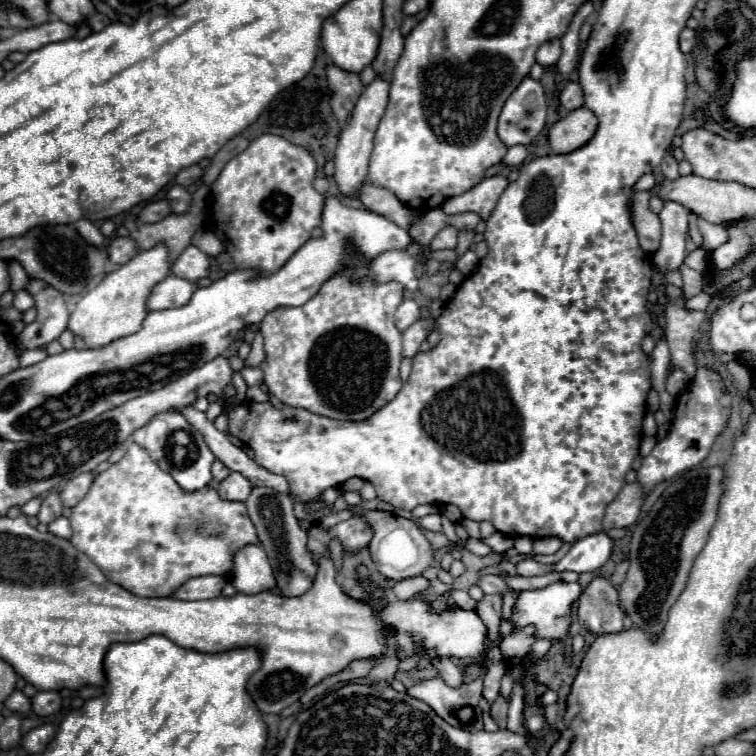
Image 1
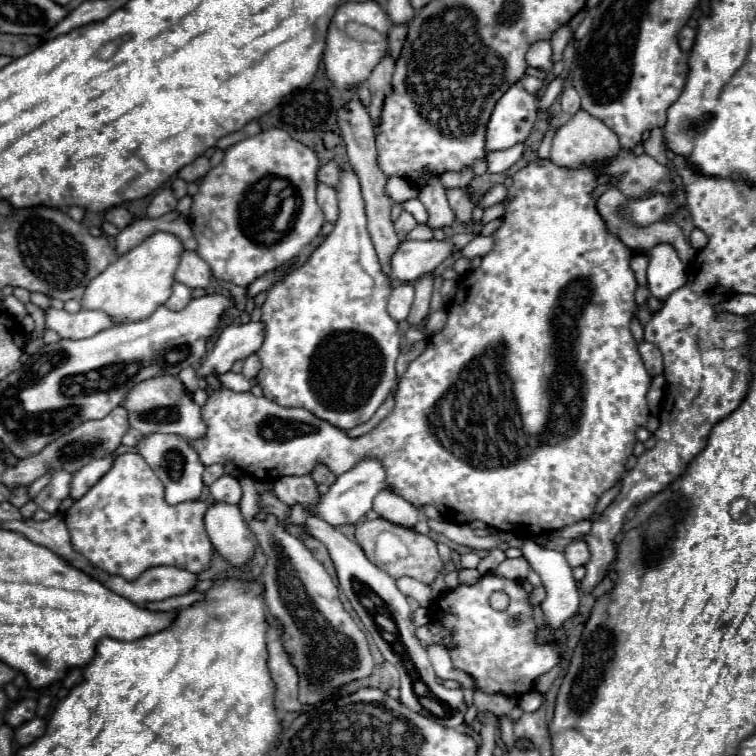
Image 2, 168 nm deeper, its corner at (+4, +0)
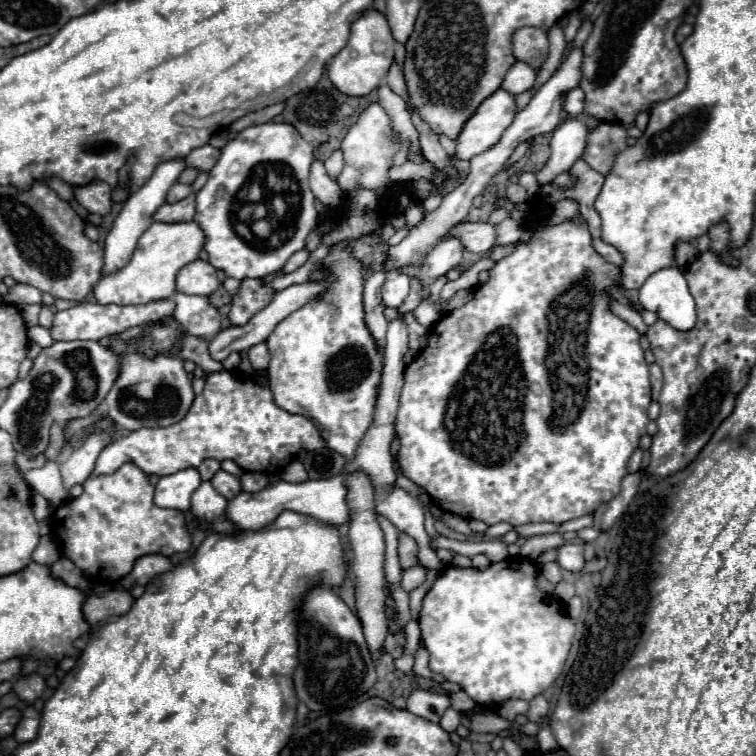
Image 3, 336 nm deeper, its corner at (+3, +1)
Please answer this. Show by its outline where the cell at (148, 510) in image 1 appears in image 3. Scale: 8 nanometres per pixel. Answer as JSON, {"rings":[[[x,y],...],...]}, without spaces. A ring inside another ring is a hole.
{"rings":[[[124,464],[114,474],[90,476],[80,498],[58,506],[50,518],[52,536],[62,552],[82,572],[100,584],[122,580],[144,554],[170,556],[190,548],[190,534],[184,512],[166,510],[152,502],[154,486],[134,464]]]}

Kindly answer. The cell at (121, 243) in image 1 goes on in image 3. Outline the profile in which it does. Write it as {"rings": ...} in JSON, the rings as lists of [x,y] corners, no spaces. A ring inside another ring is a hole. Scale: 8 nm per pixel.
{"rings":[[[192,192],[188,198],[174,202],[174,204],[164,204],[156,214],[156,222],[188,222],[194,218],[196,212],[196,192]]]}

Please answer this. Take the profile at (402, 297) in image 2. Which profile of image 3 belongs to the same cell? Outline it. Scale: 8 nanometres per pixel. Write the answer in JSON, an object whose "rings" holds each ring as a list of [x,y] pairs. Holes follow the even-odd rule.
{"rings":[[[402,272],[388,274],[388,278],[384,280],[384,286],[382,286],[384,306],[400,308],[400,302],[404,302],[404,298],[408,296],[408,286],[410,286],[410,276],[406,276]]]}

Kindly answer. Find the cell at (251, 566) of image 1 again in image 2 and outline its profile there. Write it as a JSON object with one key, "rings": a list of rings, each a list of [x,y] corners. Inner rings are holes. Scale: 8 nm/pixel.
{"rings":[[[215,501],[205,515],[211,543],[233,567],[249,567],[255,557],[255,537],[241,517],[237,505]]]}

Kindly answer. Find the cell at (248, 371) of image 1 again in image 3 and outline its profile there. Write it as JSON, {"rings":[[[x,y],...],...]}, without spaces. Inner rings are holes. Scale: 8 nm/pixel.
{"rings":[[[260,342],[260,344],[252,346],[248,350],[248,360],[250,360],[250,364],[252,364],[254,370],[266,370],[268,362],[270,362],[270,352],[268,352],[266,342]]]}

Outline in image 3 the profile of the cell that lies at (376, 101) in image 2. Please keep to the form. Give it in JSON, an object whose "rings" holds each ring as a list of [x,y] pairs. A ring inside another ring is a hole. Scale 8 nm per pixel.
{"rings":[[[382,84],[378,88],[378,104],[384,106],[384,110],[388,110],[390,118],[392,118],[392,128],[400,134],[402,142],[410,142],[410,152],[408,158],[414,162],[422,162],[422,150],[418,144],[418,132],[410,120],[410,112],[406,108],[406,102],[396,96],[386,84]]]}

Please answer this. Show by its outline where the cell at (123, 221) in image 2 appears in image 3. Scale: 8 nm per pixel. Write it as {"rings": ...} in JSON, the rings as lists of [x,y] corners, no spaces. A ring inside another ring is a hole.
{"rings":[[[92,180],[84,186],[74,186],[74,198],[88,212],[96,212],[100,216],[110,212],[110,192],[112,188],[102,180]]]}

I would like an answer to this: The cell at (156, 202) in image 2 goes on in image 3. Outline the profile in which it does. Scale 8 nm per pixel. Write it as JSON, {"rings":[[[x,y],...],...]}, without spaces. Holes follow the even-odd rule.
{"rings":[[[176,182],[176,184],[170,188],[170,192],[168,192],[168,202],[178,202],[178,200],[186,198],[190,192],[192,192],[192,186],[190,186],[190,184],[180,184],[180,182]]]}

